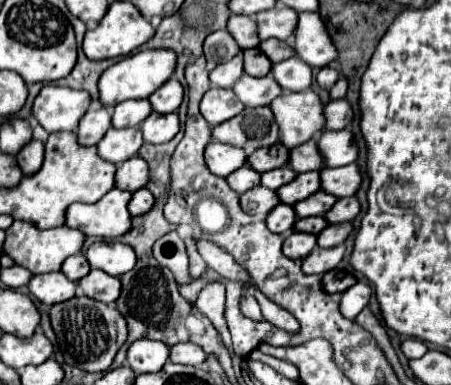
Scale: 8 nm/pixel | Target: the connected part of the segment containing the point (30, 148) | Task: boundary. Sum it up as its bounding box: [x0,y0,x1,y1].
[17,139,43,175]

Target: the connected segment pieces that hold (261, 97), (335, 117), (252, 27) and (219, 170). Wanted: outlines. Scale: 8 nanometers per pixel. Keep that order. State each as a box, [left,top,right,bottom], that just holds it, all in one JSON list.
[[231,73,281,107],[323,99,353,129],[227,15,259,49],[205,143,247,177]]

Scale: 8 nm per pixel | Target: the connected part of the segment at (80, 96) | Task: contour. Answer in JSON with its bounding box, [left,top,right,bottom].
[31,85,89,133]

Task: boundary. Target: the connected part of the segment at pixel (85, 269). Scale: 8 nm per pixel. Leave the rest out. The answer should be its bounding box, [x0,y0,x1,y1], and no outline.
[61,253,89,281]

